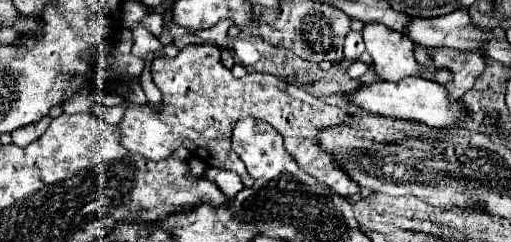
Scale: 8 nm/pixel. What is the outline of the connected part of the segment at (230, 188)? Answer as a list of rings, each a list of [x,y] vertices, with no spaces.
[[[207,168],[207,172],[211,176],[211,182],[219,184],[219,188],[227,194],[227,196],[235,196],[235,192],[239,192],[243,188],[239,176],[235,172],[229,170],[219,170],[219,168]]]

